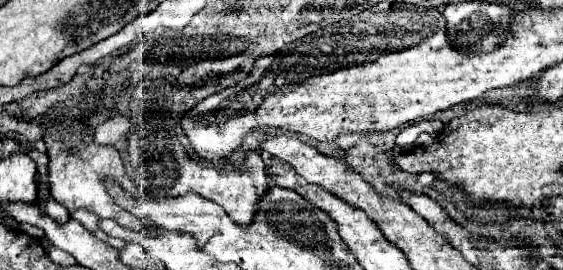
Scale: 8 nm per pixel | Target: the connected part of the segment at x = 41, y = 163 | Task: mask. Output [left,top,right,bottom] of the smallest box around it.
[31,148,49,198]

